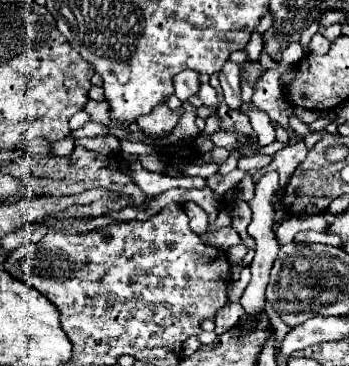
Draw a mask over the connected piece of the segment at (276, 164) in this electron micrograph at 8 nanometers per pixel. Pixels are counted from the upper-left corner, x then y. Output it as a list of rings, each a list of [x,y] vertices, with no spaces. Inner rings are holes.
[[[299,141],[299,143],[289,143],[289,145],[285,145],[281,151],[275,153],[273,161],[271,161],[267,167],[263,167],[263,169],[259,169],[259,171],[253,173],[253,183],[257,183],[257,177],[259,177],[261,173],[277,171],[277,173],[279,173],[279,185],[285,187],[287,181],[289,181],[289,177],[291,177],[293,171],[297,169],[297,165],[299,165],[305,157],[307,157],[307,149],[305,149],[305,143],[303,143],[303,141]]]

